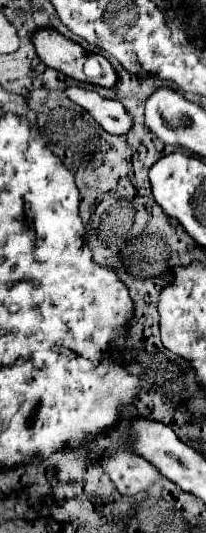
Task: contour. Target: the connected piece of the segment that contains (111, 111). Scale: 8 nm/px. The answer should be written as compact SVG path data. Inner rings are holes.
M67 87L65 95L81 105L107 133L123 135L131 127L131 117L125 113L125 107L119 101L103 99L97 91L89 91L83 87Z

